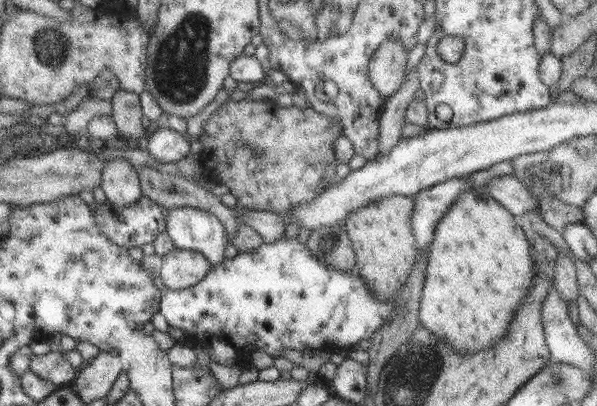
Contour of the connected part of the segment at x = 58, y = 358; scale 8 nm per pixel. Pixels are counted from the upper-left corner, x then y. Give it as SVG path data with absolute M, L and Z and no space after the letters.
M50 350L46 354L33 355L30 360L29 369L38 377L42 377L56 385L72 385L79 369L74 368L64 352Z

